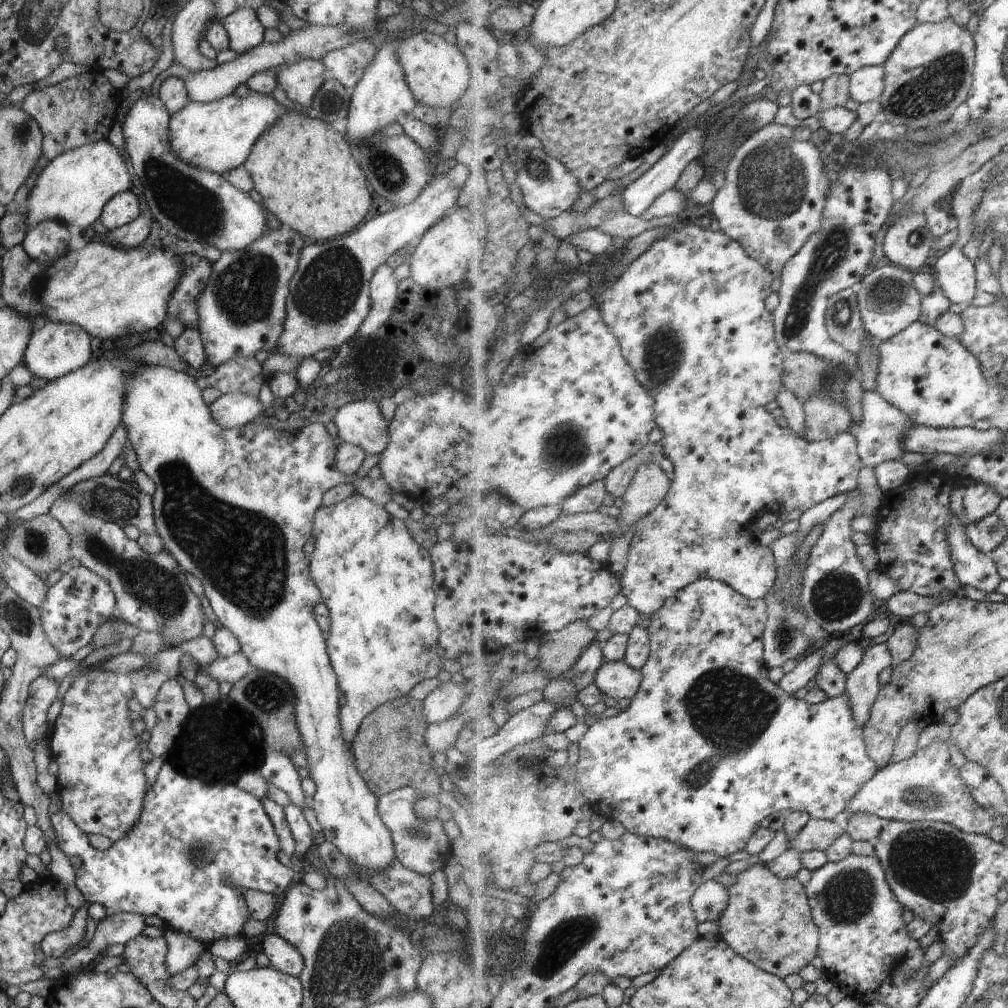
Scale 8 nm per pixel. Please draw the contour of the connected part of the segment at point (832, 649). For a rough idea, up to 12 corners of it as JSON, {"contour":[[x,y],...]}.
{"contour":[[839,636],[801,658],[778,685],[789,694],[805,688],[845,644]]}

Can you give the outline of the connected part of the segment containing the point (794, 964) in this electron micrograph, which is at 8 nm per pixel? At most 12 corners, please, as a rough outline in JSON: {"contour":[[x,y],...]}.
{"contour":[[754,864],[728,887],[720,937],[782,979],[820,930],[795,876]]}

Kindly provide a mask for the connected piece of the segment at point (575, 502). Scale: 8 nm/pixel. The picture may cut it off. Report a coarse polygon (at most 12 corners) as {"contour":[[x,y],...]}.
{"contour":[[604,481],[579,489],[562,505],[563,515],[604,510]]}

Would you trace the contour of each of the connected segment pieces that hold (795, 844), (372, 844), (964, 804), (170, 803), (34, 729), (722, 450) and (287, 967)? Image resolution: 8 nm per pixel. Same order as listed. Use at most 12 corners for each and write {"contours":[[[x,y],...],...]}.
{"contours":[[[827,819],[811,820],[787,848],[800,855],[826,851],[846,830]],[[141,363],[120,422],[156,534],[251,668],[294,690],[322,833],[395,860],[339,726],[303,544],[321,423],[226,429]],[[946,741],[879,769],[843,812],[995,828]],[[168,765],[103,851],[61,810],[88,904],[209,946],[293,871],[262,802]],[[39,675],[29,683],[23,732],[31,748],[46,739],[47,709],[60,681]],[[669,229],[597,307],[675,467],[621,576],[764,599],[765,513],[858,490],[853,431],[770,408],[774,276]],[[266,934],[259,946],[275,970],[294,977],[304,962],[291,943]]]}

